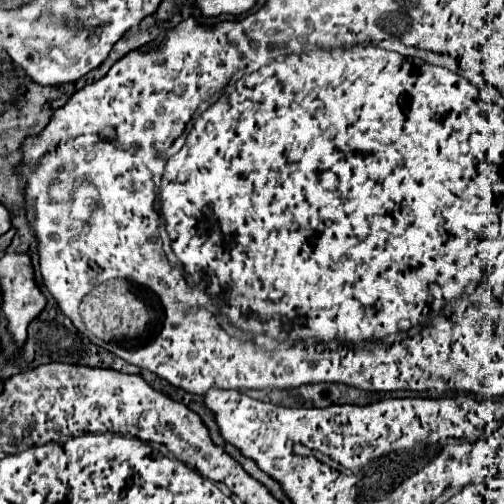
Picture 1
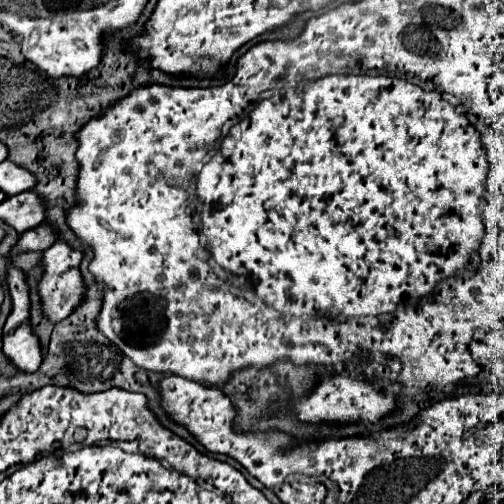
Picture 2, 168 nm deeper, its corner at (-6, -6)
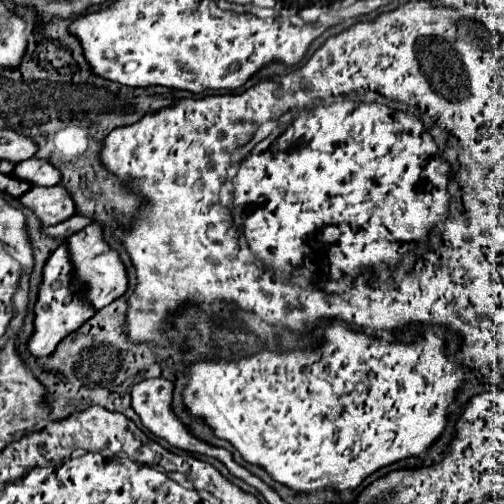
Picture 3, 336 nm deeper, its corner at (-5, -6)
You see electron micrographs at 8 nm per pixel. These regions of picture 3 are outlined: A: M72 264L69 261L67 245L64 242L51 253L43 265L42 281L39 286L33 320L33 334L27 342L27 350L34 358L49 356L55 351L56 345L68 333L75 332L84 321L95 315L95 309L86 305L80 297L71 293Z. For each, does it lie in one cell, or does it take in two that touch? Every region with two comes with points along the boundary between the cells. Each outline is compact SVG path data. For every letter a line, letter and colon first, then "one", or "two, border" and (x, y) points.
A: one

